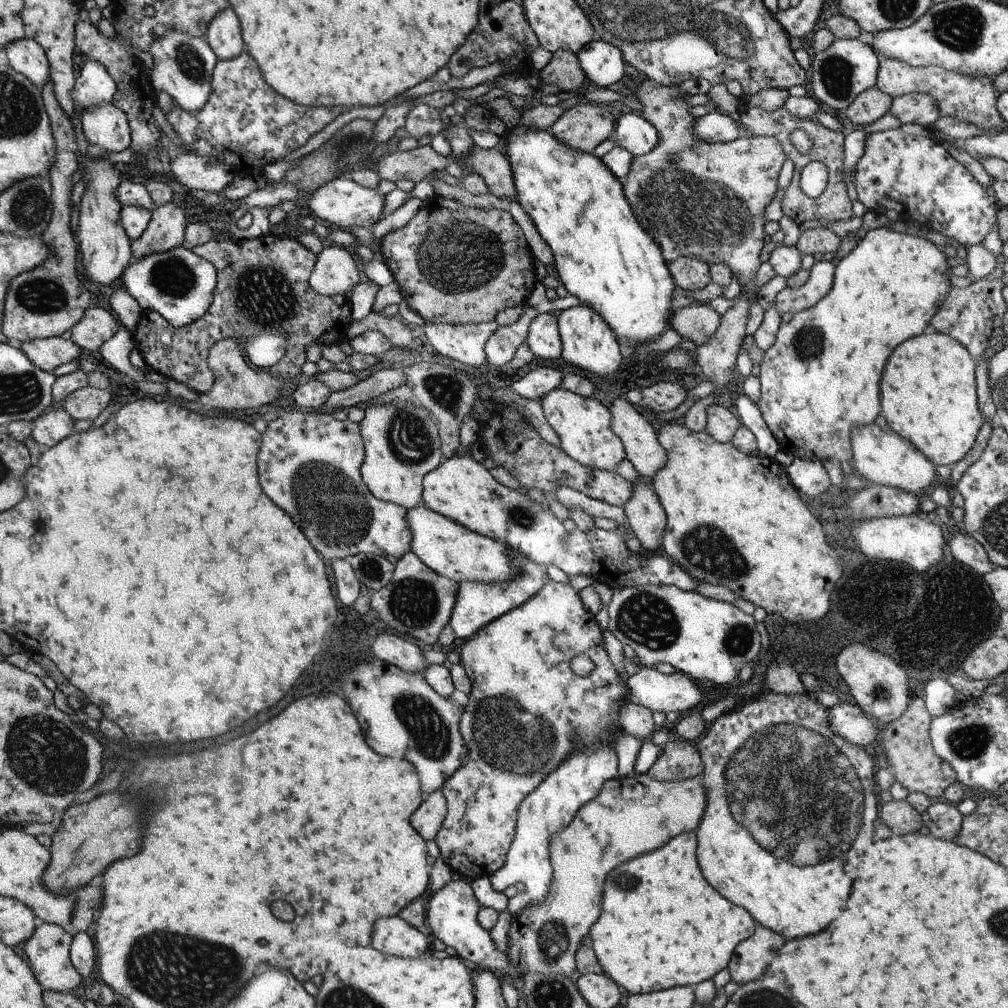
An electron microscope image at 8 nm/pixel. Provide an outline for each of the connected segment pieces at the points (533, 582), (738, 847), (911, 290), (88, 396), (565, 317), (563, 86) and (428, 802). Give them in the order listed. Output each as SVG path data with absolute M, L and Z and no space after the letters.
M512 549L512 552L514 552L512 560L516 560L518 568L522 570L522 576L518 580L496 582L496 584L465 581L459 584L458 596L449 622L457 638L470 640L472 636L476 636L482 628L486 628L500 616L532 599L546 585L546 582L549 582L550 579L544 567L534 564L532 560L528 560L516 550Z
M764 692L764 694L760 693L753 697L750 704L744 704L742 708L736 710L732 709L727 712L728 714L725 713L714 720L712 724L708 725L710 728L708 727L704 738L700 738L700 742L697 744L697 752L702 758L704 768L702 780L706 784L704 816L695 831L697 835L697 862L702 875L710 887L714 888L714 891L717 891L730 903L744 908L756 924L770 928L784 938L802 938L802 936L816 934L820 930L824 930L826 924L830 924L836 918L838 910L846 902L846 896L850 896L850 886L854 882L854 874L856 874L856 866L858 866L856 856L862 856L862 850L866 852L866 848L870 848L870 844L876 840L874 826L878 821L880 798L874 774L874 762L864 747L854 746L830 730L826 712L828 712L826 706L810 700L806 693L774 694Z
M890 228L870 230L864 236L864 239L859 241L858 246L848 256L838 262L830 292L822 300L816 302L815 306L794 314L790 322L781 324L778 334L776 334L776 342L769 350L766 350L760 365L761 394L757 403L763 420L766 422L770 432L772 432L774 439L778 442L781 451L790 452L795 458L807 460L838 460L840 464L843 461L850 462L853 460L852 432L854 432L854 428L862 428L862 426L873 424L878 415L881 414L882 408L880 407L880 388L878 388L878 384L880 384L880 376L882 376L882 370L886 366L886 360L888 360L890 352L898 344L902 344L904 340L908 340L912 336L918 336L918 334L922 334L926 330L926 326L930 324L934 314L944 304L950 288L953 288L950 283L951 267L948 265L943 251L943 248L917 235L910 236L910 234L894 232Z
M87 385L64 398L63 410L73 420L94 421L109 406L112 401L111 395L109 389L92 388Z
M573 306L568 310L562 310L557 320L560 342L562 342L561 357L564 361L600 378L619 370L625 352L614 338L612 328L606 326L606 322L590 306Z
M568 50L554 52L552 61L542 71L544 82L556 84L563 95L575 91L586 80L577 56Z
M441 790L425 796L422 805L414 812L411 826L424 838L435 840L447 814L446 798Z

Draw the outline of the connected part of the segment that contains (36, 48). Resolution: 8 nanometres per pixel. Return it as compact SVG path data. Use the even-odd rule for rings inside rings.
M30 38L18 40L5 48L10 67L16 69L22 76L26 76L38 88L50 81L48 58L40 44Z

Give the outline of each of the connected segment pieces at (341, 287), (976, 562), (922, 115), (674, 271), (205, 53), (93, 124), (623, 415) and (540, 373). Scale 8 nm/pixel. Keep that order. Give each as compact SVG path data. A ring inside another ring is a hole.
M328 244L317 255L316 270L309 284L322 296L350 296L354 286L360 284L354 252L344 246Z
M960 533L954 536L950 542L950 552L954 554L956 560L964 562L966 566L982 576L994 568L986 550L970 534Z
M916 93L892 97L888 114L894 114L896 120L900 120L902 124L916 124L928 128L940 117L934 98Z
M680 256L668 263L674 285L683 290L695 291L705 288L711 282L709 264L701 259Z
M169 32L164 39L158 40L149 50L152 54L151 76L154 76L155 89L166 91L182 110L190 114L198 114L209 102L212 92L212 76L218 58L209 41L204 38L190 36L186 32Z
M113 103L84 110L82 132L92 147L103 152L122 152L130 147L131 130L126 114Z
M618 398L612 402L609 408L612 416L612 430L624 446L627 460L630 460L635 470L644 477L652 480L656 472L666 464L666 450L660 445L657 433L652 424L652 418L648 417L640 408Z
M539 366L534 368L532 372L528 372L521 380L512 383L509 389L524 398L541 401L546 394L559 388L563 379L564 375L558 368Z

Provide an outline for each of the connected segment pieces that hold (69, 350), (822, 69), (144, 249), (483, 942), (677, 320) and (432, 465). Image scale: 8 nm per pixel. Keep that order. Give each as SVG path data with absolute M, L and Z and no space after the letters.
M49 337L16 345L30 358L32 364L48 373L80 359L83 350L69 337Z
M835 39L826 50L814 54L808 71L808 89L818 102L842 113L862 92L877 82L879 60L874 50L857 39Z
M172 201L154 208L148 230L141 239L132 242L132 262L183 245L187 226L185 209L185 202L177 204Z
M454 880L448 882L444 888L440 888L436 894L430 895L427 904L426 923L431 933L440 939L445 945L456 949L457 957L466 962L470 967L476 967L482 970L494 971L496 969L501 972L509 971L507 952L498 950L497 945L490 935L490 930L482 928L482 924L478 924L478 912L480 912L480 902L476 899L471 884L468 880Z
M698 302L690 304L685 308L678 308L678 310L673 311L672 316L670 317L670 325L672 325L672 329L686 341L694 342L696 347L706 344L706 342L714 336L714 332L716 332L720 324L721 315L707 304Z
M392 400L388 404L366 407L366 416L360 422L362 437L365 438L365 461L362 480L369 486L370 493L378 500L392 502L406 511L421 505L423 479L426 474L438 468L442 462L441 437L439 425L434 416L414 400Z

